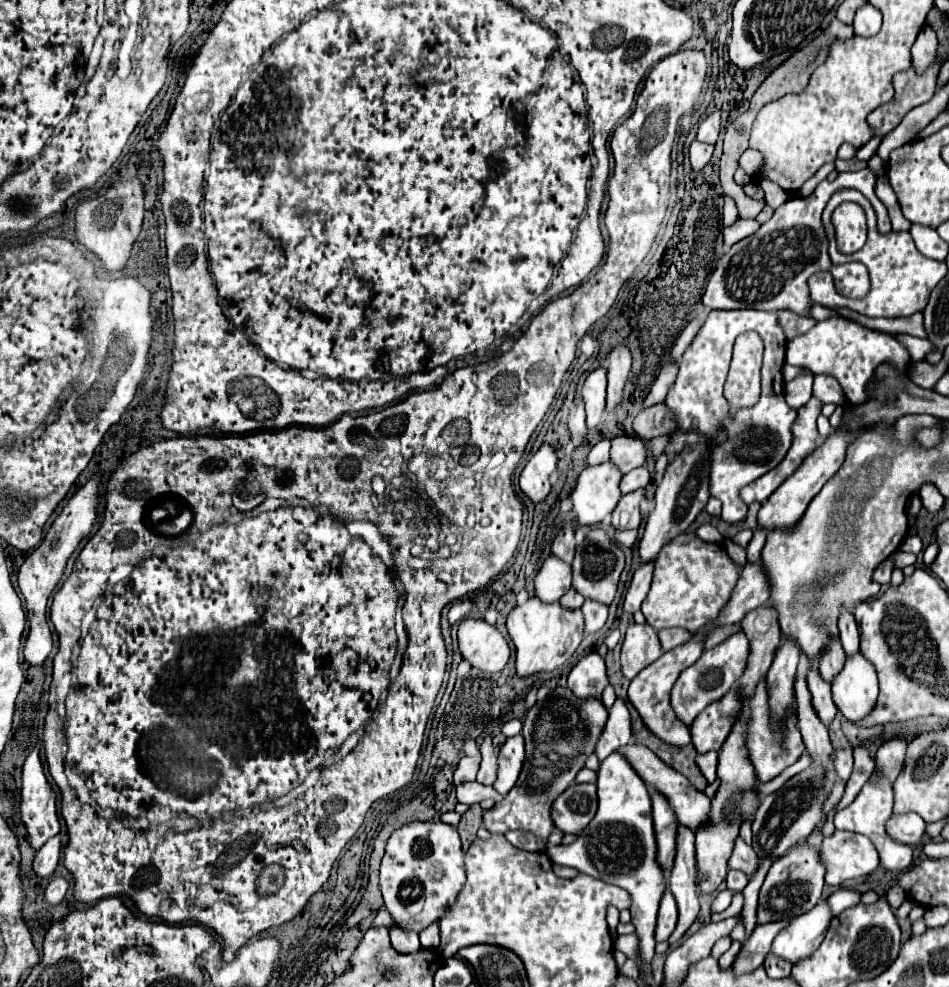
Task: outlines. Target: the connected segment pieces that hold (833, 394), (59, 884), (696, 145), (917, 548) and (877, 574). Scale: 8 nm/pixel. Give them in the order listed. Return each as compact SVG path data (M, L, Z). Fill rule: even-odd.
M816 375L812 395L822 403L834 403L834 405L846 403L842 389L838 387L838 381L832 375Z
M54 875L50 879L50 883L48 883L48 887L46 887L46 895L44 897L46 897L46 901L50 905L58 905L64 899L66 891L68 891L68 879L64 879L62 875Z
M694 139L692 145L690 145L690 163L692 163L692 167L702 169L710 161L712 151L714 151L712 143L704 143L704 141Z
M907 535L902 544L899 547L899 550L902 552L911 552L914 554L919 554L922 550L923 543L918 535Z
M889 557L886 561L882 562L873 573L873 578L875 581L883 584L889 584L891 580L892 571L894 569L894 559Z

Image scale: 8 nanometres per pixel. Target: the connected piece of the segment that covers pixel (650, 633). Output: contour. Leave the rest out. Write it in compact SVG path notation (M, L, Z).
M630 625L621 649L621 672L626 679L634 679L644 667L654 663L662 655L658 633L646 625Z

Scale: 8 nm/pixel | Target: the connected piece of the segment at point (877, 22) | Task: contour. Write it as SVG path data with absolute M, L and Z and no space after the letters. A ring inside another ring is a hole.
M866 3L856 11L852 27L854 27L854 33L870 37L870 35L878 33L880 25L882 25L882 13L878 9L874 9L870 3Z

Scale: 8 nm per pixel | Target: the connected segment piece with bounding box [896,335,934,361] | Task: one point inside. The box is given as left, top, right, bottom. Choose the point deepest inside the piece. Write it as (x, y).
(919, 348)

